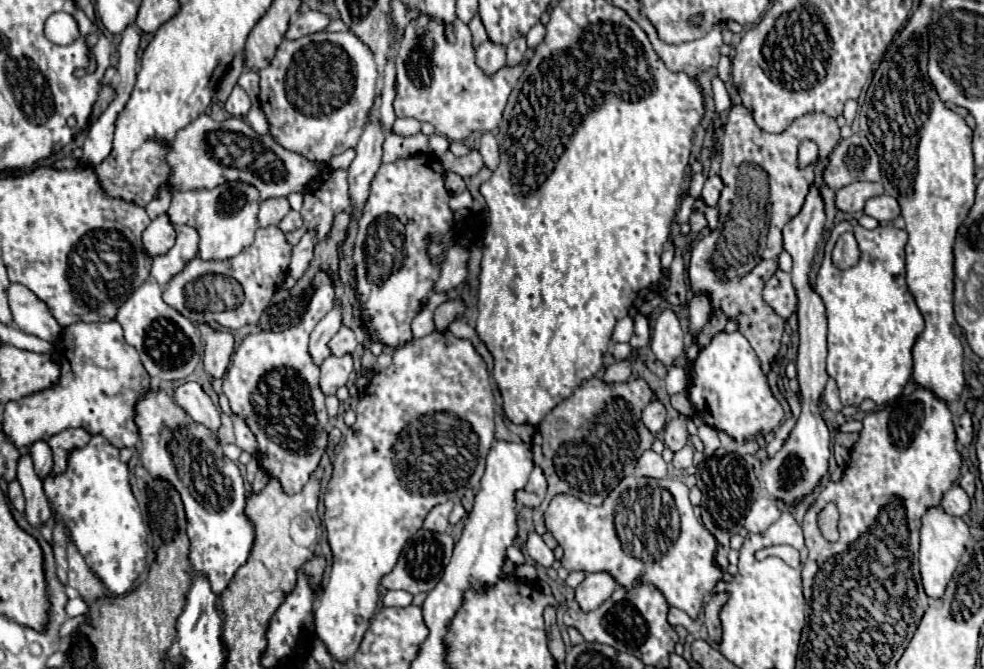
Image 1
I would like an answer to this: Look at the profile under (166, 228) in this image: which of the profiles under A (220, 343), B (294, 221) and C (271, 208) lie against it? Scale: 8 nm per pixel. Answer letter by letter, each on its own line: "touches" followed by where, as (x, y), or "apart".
A: apart
B: apart
C: apart

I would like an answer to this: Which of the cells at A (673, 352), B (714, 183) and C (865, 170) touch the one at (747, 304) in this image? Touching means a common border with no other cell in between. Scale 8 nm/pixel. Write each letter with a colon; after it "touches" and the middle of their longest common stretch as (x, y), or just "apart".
A: apart
B: touches (721, 190)
C: touches (834, 147)

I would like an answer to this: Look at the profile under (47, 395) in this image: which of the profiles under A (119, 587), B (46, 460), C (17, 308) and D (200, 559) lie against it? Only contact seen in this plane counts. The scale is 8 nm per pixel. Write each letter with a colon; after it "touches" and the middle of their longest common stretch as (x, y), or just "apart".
A: touches (107, 440)
B: touches (36, 441)
C: touches (59, 337)
D: touches (136, 415)

